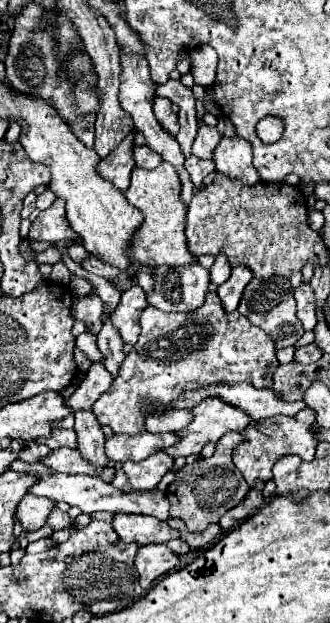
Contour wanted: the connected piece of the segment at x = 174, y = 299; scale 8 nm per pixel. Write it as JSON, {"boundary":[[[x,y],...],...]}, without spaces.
{"boundary":[[[191,262],[187,266],[159,266],[155,268],[155,290],[147,294],[147,302],[157,306],[163,312],[191,312],[203,306],[207,290],[209,290],[209,270],[205,270],[199,262]]]}

